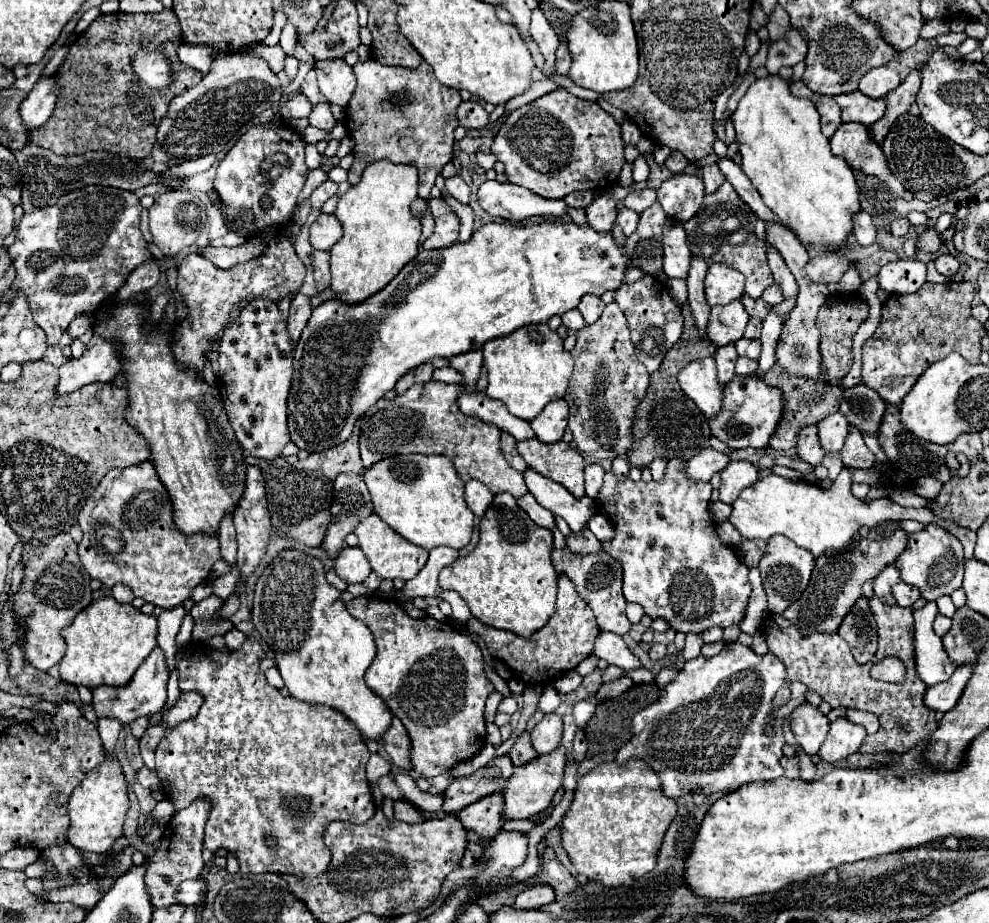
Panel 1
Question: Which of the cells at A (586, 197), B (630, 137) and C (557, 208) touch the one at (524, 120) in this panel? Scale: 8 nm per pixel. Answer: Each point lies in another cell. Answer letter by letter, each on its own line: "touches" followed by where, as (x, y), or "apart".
A: touches (580, 190)
B: touches (621, 136)
C: touches (533, 191)

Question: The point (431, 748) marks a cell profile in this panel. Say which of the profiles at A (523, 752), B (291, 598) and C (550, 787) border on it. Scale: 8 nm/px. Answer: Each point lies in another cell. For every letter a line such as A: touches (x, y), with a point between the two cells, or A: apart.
A: apart
B: touches (372, 661)
C: apart

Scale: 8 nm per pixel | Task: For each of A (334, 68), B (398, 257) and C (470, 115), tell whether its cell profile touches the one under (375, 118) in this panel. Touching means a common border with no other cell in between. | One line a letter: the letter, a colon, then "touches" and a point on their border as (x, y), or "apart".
A: touches (355, 87)
B: touches (393, 163)
C: touches (456, 113)

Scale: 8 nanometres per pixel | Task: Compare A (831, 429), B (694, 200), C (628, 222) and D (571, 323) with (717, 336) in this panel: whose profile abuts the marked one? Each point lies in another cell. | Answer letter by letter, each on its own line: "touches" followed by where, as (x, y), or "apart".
A: apart
B: apart
C: apart
D: apart

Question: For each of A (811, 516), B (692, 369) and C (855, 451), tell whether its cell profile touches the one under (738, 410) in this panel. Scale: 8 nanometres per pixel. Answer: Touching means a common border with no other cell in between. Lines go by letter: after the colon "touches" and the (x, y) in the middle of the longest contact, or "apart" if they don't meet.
A: apart
B: touches (721, 403)
C: apart

